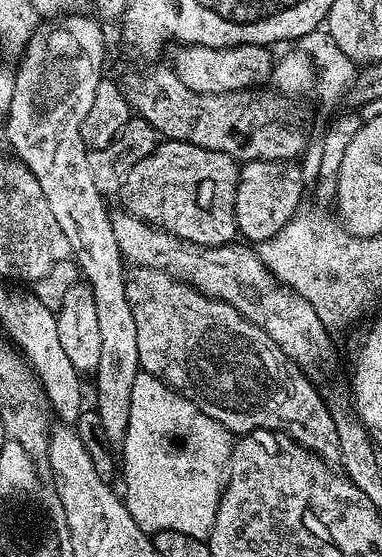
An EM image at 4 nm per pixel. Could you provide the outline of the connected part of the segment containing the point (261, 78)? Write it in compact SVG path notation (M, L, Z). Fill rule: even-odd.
M181 45L176 54L174 69L178 80L199 94L234 94L260 88L271 79L274 69L272 50L267 46L227 46L226 49L209 46Z

